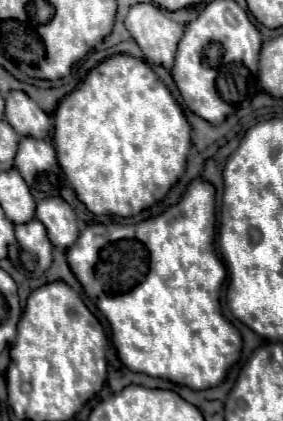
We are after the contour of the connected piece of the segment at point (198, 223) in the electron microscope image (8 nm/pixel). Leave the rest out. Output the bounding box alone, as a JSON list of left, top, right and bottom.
[66,178,242,390]

